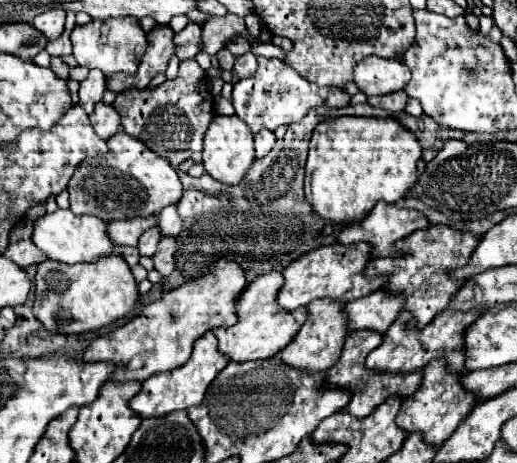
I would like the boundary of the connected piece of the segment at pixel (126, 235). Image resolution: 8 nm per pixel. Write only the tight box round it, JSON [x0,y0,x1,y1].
[107,217,157,245]

